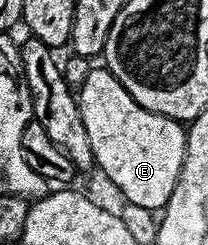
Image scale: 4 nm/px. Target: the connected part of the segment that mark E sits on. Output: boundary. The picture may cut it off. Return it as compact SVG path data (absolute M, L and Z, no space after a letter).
M103 65L93 66L92 71L86 73L86 81L78 89L78 102L82 125L86 125L86 133L90 137L95 166L114 181L128 203L142 205L151 211L159 206L165 207L179 181L180 170L183 169L188 140L185 124L138 105L138 101L134 101L134 97L130 97L130 93L120 84L118 77L114 77Z

